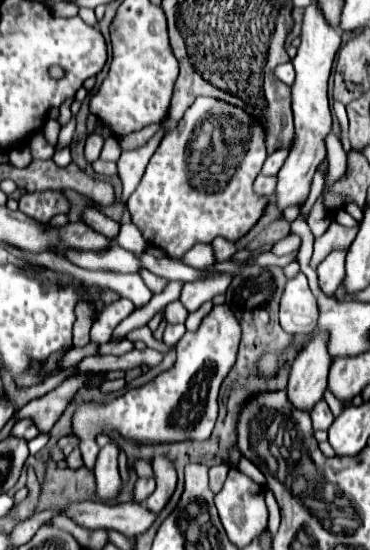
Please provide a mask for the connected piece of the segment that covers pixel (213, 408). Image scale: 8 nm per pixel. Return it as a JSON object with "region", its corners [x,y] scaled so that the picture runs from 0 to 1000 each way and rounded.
{"region":[[[578,555],[541,595],[503,602],[481,620],[481,656],[459,675],[281,736],[216,736],[200,755],[200,787],[222,798],[216,820],[227,845],[254,849],[254,835],[270,820],[254,795],[270,787],[270,776],[308,776],[330,795],[384,805],[562,798],[589,758],[589,707],[638,660],[649,609],[654,595],[627,562],[616,555]]]}

